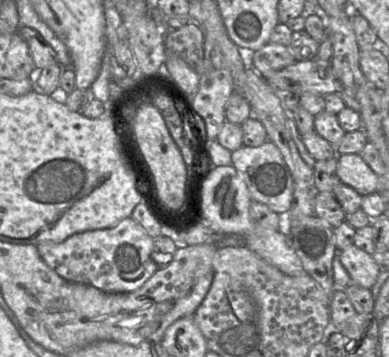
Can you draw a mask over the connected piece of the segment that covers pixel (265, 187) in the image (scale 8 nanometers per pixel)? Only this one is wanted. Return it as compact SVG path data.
M267 140L257 147L242 146L231 153L231 160L245 182L251 201L263 203L278 214L287 214L293 199L294 180L275 144Z

